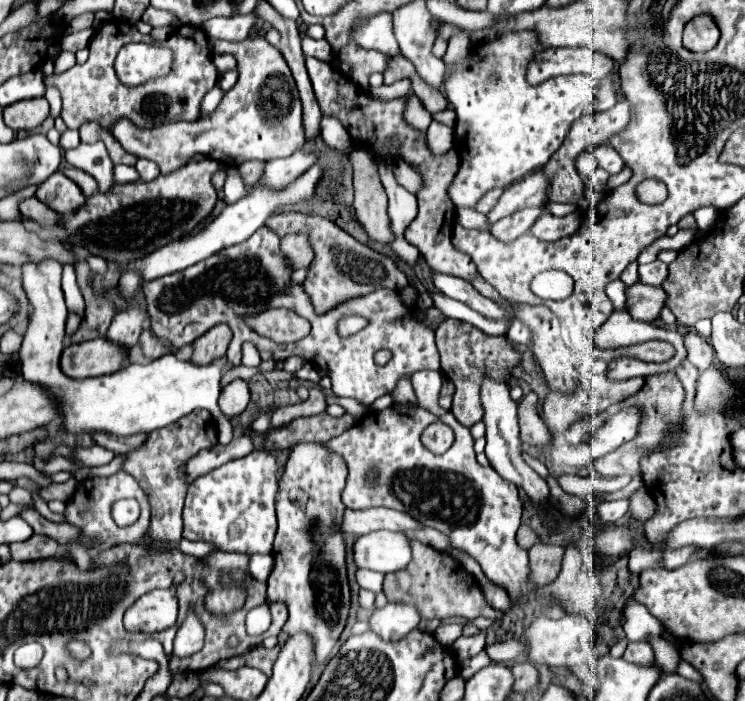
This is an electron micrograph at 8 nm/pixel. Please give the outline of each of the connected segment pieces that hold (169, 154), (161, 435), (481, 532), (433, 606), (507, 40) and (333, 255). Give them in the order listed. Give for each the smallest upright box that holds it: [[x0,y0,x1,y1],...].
[[110,38,306,174],[122,410,218,550],[328,404,538,598],[384,540,502,620],[444,32,616,208],[266,212,408,314]]

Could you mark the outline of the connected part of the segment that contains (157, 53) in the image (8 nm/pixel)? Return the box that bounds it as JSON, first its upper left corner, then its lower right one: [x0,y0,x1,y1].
[116,44,172,86]

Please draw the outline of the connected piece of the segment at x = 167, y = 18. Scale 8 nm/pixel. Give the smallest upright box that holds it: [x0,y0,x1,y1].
[142,8,174,26]

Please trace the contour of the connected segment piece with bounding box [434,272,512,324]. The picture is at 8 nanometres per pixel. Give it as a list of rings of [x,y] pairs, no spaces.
[[[438,272],[438,274],[434,274],[434,284],[436,284],[438,292],[446,294],[448,298],[454,298],[454,300],[466,304],[468,308],[476,310],[478,314],[482,314],[488,320],[506,320],[508,324],[512,322],[512,316],[506,310],[502,310],[490,298],[482,296],[470,282],[466,282],[462,278],[446,276],[446,274]]]

